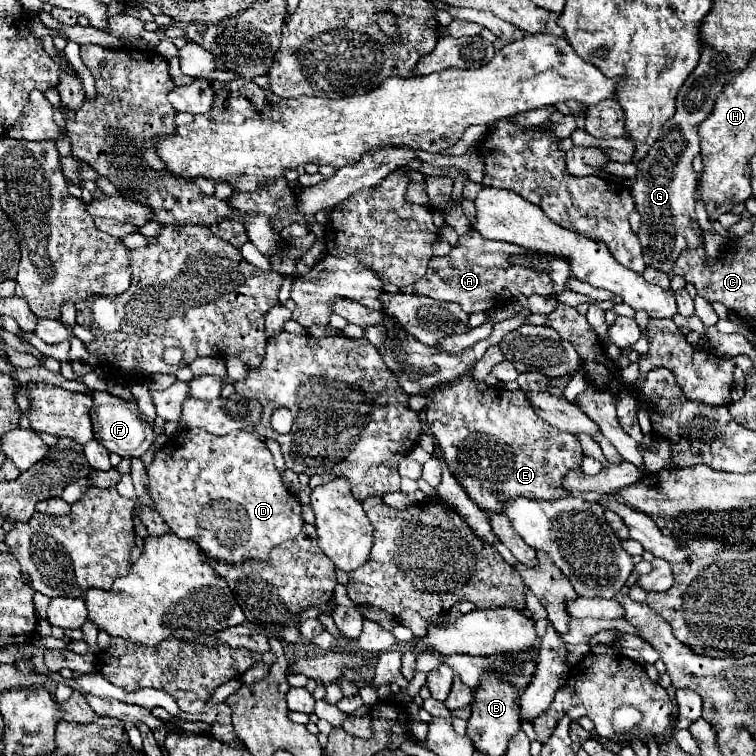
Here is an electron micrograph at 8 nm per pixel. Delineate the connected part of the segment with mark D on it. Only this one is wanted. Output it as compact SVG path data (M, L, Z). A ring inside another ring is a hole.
M201 428L181 430L181 432L177 432L175 436L171 436L171 440L167 442L167 446L163 446L161 450L155 452L153 462L147 466L147 476L149 476L149 484L147 484L149 496L151 496L153 504L155 504L155 510L163 516L163 520L167 522L167 526L169 526L179 538L191 538L191 540L195 540L207 556L211 556L211 558L215 558L215 560L219 560L219 562L243 562L243 560L247 560L247 558L253 558L253 560L267 560L267 556L269 556L269 552L271 552L273 546L283 544L283 542L295 538L295 536L299 534L299 530L303 528L303 524L305 524L305 520L303 520L303 516L301 516L301 504L299 504L299 500L285 488L285 484L283 484L283 480L281 480L281 474L277 472L277 468L275 468L275 464L273 464L273 454L269 452L269 448L263 444L263 440L261 440L257 434L247 432L247 430L235 430L235 432L227 434L227 436L211 436L209 432L205 432L205 430L201 430Z

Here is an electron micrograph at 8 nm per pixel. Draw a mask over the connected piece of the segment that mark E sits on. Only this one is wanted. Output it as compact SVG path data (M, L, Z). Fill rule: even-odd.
M469 374L461 376L459 380L435 388L431 394L431 402L425 412L429 432L437 438L437 444L443 455L457 456L457 480L469 494L473 502L477 502L483 510L497 510L499 504L493 496L493 492L501 492L505 498L541 498L541 500L557 500L567 496L567 492L561 488L563 476L581 466L583 452L579 438L573 434L563 434L561 430L555 430L553 426L547 426L537 414L531 402L527 402L527 396L521 390L505 390L505 388L489 388L483 382L475 382Z

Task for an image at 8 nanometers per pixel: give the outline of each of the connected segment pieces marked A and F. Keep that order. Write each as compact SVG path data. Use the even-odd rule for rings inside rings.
M471 228L467 234L459 236L457 246L451 248L447 256L435 256L429 262L427 274L415 282L415 294L431 296L435 300L459 302L469 314L489 312L489 304L502 305L517 294L561 294L571 280L571 262L565 258L542 256L521 246L503 241L487 240Z
M117 404L117 406L99 406L95 408L93 414L93 424L95 424L95 438L113 454L119 454L123 458L135 458L135 456L143 456L145 448L149 448L153 444L153 428L147 420L143 420L141 414L137 414L131 406L127 404Z

